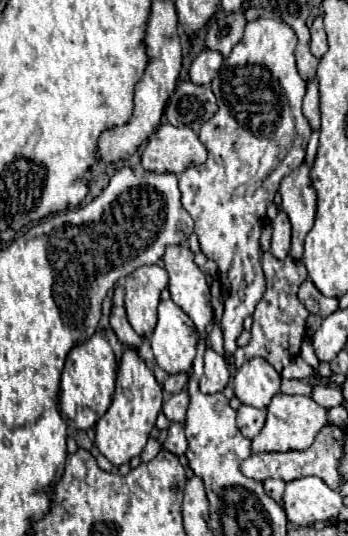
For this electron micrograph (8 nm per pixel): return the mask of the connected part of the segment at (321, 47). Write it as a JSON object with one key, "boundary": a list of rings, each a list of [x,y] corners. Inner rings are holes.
{"boundary":[[[317,16],[311,24],[311,52],[315,58],[321,58],[327,52],[327,34],[323,28],[323,16]]]}

